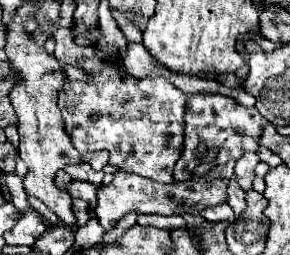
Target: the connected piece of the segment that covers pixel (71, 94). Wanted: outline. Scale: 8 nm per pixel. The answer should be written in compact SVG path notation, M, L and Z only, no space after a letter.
M112 62L106 70L94 74L88 82L66 80L58 96L58 108L66 122L66 130L80 154L108 150L112 166L166 184L174 182L172 170L176 160L180 158L180 148L184 142L184 104L186 94L172 86L168 80L144 78L138 82L124 70L122 62Z

